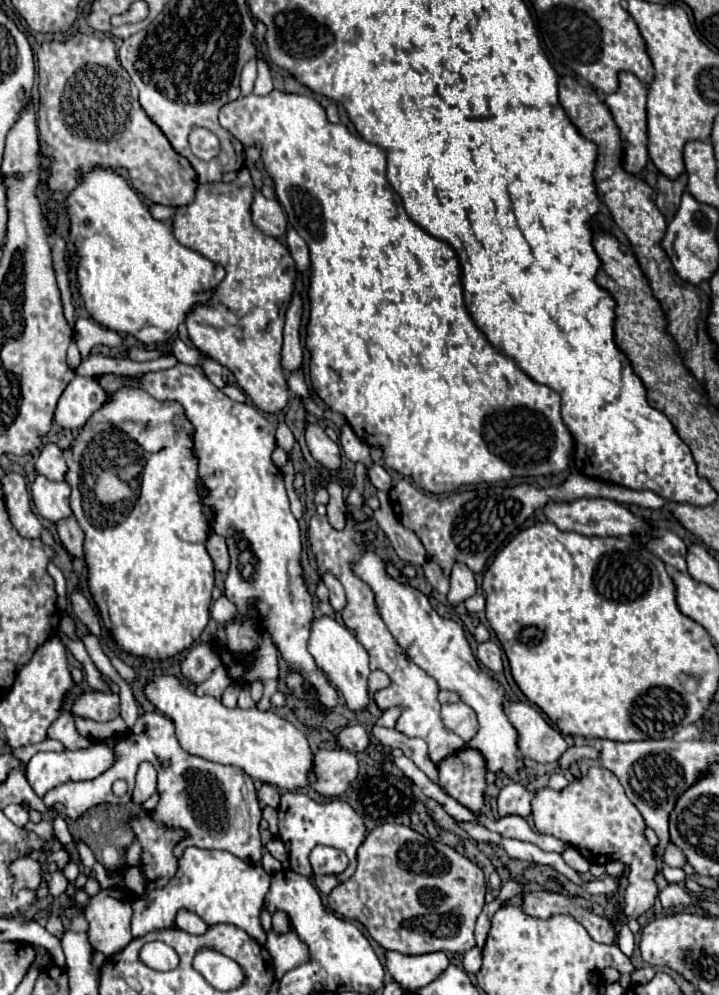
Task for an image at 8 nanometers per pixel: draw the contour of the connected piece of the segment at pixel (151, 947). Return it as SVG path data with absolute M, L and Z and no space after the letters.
M150 942L140 950L140 960L154 970L174 970L178 954L164 942Z

